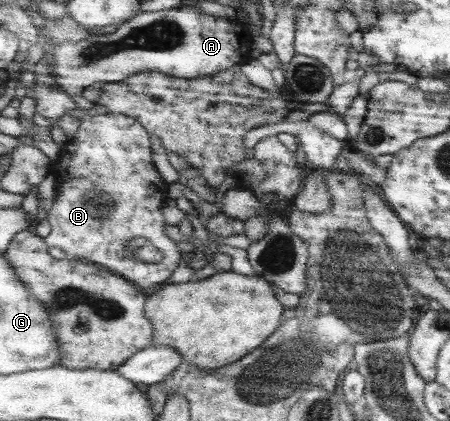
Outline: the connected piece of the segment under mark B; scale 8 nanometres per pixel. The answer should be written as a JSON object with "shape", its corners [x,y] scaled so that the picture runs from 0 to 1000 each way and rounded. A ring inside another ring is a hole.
{"shape":[[[240,264],[211,276],[187,273],[178,283],[169,325],[136,344],[129,380],[116,392],[116,411],[129,435],[129,466],[104,504],[113,551],[100,563],[100,575],[111,587],[129,587],[153,613],[218,627],[293,667],[327,696],[340,694],[338,682],[362,677],[364,667],[396,639],[404,599],[391,572],[378,568],[367,551],[371,532],[360,511],[360,492],[373,473],[369,468],[373,435],[360,428],[338,382],[333,316],[302,278]],[[302,563],[320,563],[353,591],[362,601],[360,620],[329,625],[298,610],[284,596],[284,577],[289,568]]]}

